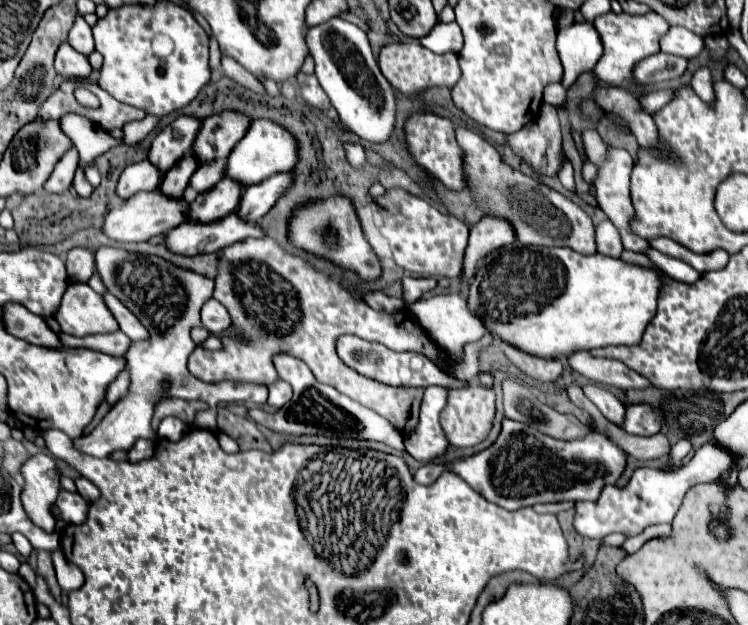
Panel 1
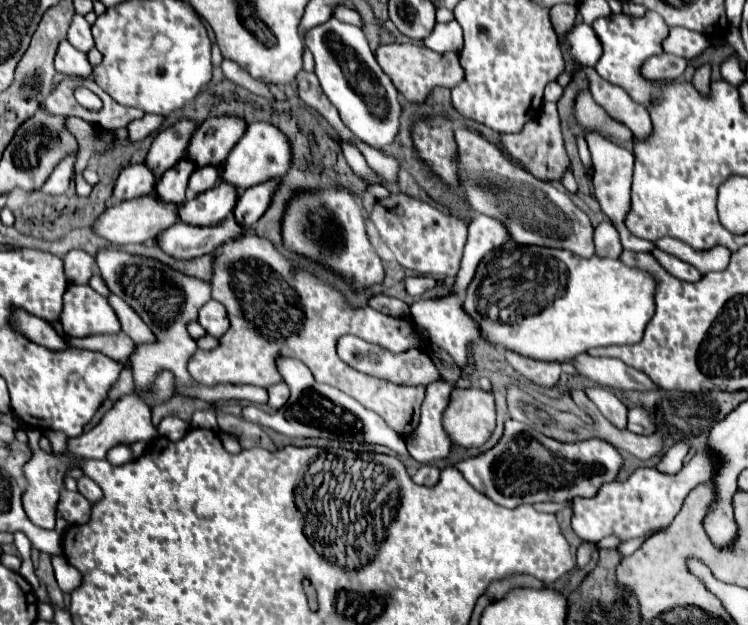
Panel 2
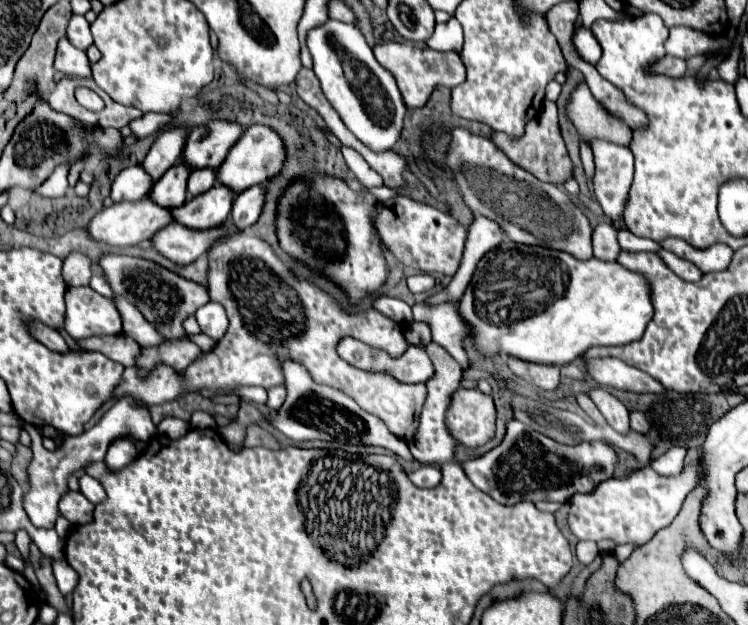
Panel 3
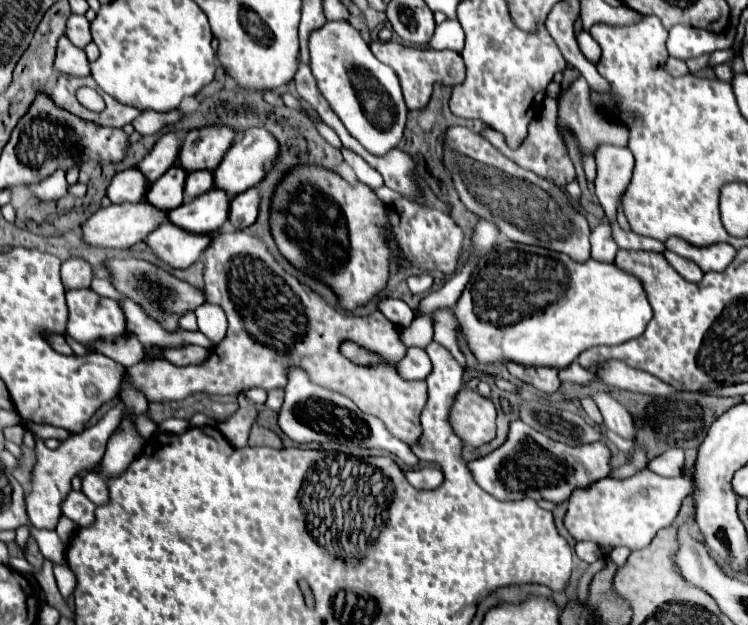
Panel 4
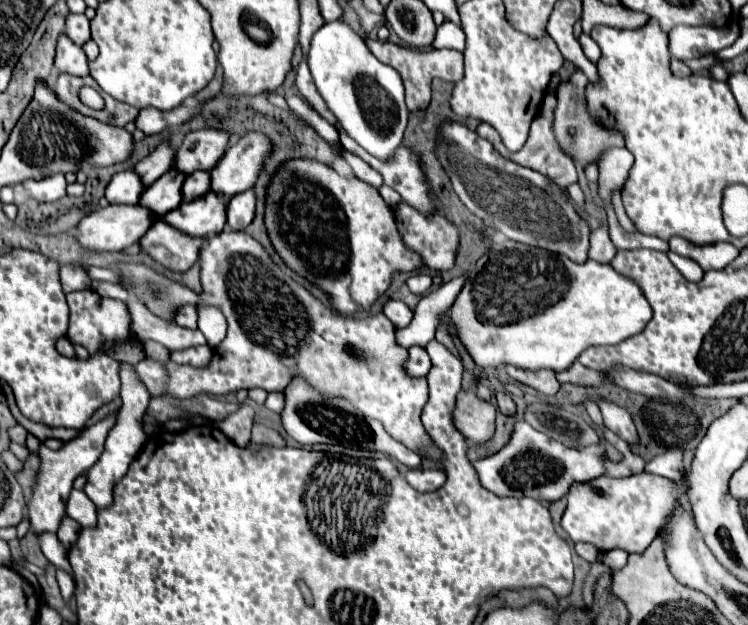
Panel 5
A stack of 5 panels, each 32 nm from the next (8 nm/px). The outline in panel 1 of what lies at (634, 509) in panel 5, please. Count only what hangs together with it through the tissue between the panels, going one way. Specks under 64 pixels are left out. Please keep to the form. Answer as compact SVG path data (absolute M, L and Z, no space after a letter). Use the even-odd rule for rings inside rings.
M716 442L704 444L694 458L684 464L676 472L664 472L656 468L638 468L634 470L630 482L626 486L608 484L602 488L596 502L592 500L578 500L576 502L576 516L574 516L574 528L580 536L600 540L608 534L624 534L626 538L642 534L648 526L656 524L670 524L686 496L686 492L700 484L700 482L714 482L718 476L726 474L732 466L732 456L724 448L720 448Z

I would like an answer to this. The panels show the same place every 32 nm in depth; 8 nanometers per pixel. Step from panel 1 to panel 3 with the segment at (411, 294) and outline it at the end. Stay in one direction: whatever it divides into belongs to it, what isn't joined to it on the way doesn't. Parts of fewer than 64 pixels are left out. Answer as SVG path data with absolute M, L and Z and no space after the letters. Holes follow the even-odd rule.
M416 274L416 276L410 276L408 278L408 288L412 294L420 294L420 292L426 292L434 286L434 278L430 274Z

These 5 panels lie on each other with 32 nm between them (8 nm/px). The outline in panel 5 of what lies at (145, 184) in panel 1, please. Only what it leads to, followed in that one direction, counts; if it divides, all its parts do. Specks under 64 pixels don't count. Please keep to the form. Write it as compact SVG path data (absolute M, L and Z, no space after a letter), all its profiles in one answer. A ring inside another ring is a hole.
M132 170L118 172L106 186L106 200L110 204L138 204L142 190L144 186L140 184L140 178Z

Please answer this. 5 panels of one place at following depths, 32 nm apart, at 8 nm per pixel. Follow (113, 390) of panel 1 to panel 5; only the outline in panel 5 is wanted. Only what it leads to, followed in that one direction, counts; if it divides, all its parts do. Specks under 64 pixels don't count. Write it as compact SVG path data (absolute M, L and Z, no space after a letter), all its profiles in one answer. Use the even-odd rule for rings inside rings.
M220 232L204 240L200 250L200 282L202 292L198 296L198 306L214 306L228 320L228 336L214 350L212 364L208 368L192 368L184 364L158 364L144 358L134 368L148 386L152 396L170 394L176 398L192 398L196 394L228 394L240 388L264 388L274 392L284 392L286 384L294 376L304 376L304 380L324 396L344 398L352 402L364 416L376 418L384 424L386 432L400 440L404 446L412 448L422 460L440 462L442 450L428 438L420 412L428 400L428 382L426 378L414 378L406 370L408 350L396 346L394 326L384 314L368 318L352 318L336 314L330 306L316 300L308 290L296 284L286 276L264 252L264 248L244 232Z

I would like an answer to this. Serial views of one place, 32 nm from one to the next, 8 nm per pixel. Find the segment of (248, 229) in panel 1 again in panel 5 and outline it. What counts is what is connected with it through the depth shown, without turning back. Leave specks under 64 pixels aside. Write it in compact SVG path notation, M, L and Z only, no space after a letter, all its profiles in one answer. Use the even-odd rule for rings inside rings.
M158 220L140 240L140 248L152 260L160 262L172 272L188 272L198 260L198 250L202 240L190 240L182 232L168 228L164 220Z

